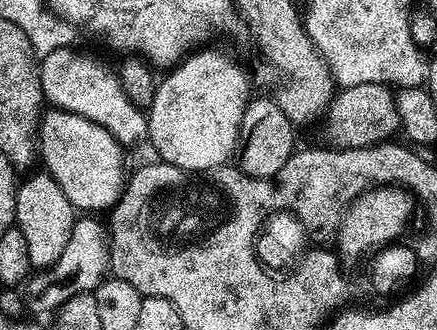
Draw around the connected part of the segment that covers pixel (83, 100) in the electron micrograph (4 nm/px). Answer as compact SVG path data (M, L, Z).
M63 47L41 56L38 63L39 83L45 102L61 111L74 112L88 120L102 124L124 147L141 141L147 136L147 114L126 97L115 72L96 60L76 51Z

